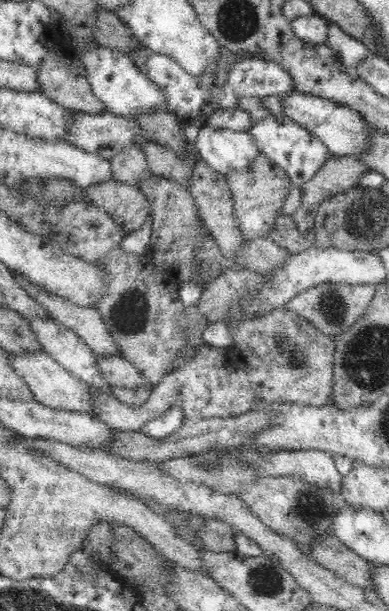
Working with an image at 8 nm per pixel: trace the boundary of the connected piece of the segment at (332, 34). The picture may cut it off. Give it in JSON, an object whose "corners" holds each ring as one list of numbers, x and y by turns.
{"corners":[[327,19,327,45,334,51,334,55,344,65,344,69,356,75,357,66,361,61,367,59,370,51,360,41,353,39,345,33,338,25]]}

